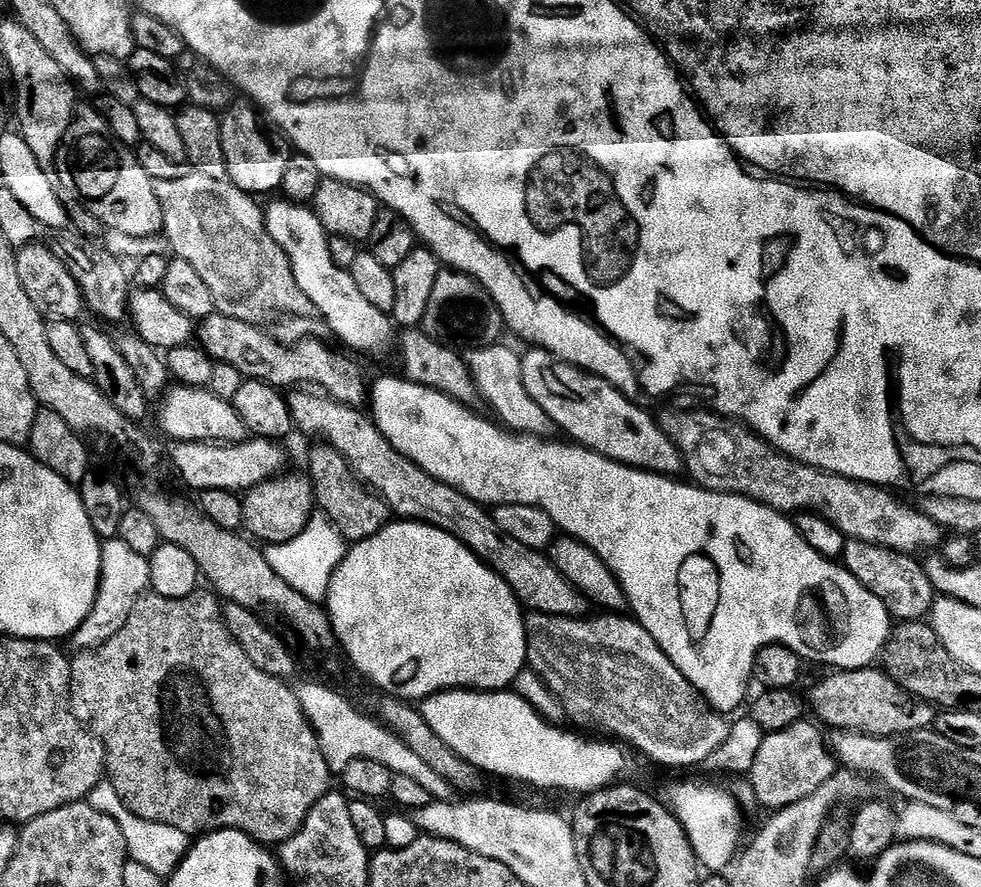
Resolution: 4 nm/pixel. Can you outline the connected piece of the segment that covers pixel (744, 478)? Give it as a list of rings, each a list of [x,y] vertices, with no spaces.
[[[668,410],[664,417],[659,417],[658,423],[666,438],[680,451],[680,457],[684,460],[684,472],[692,475],[689,476],[691,483],[705,488],[707,492],[744,496],[781,514],[818,514],[826,518],[826,522],[838,526],[838,530],[842,530],[848,540],[870,542],[874,546],[882,546],[895,552],[928,554],[939,549],[946,539],[944,529],[938,526],[938,522],[934,522],[934,518],[921,512],[919,507],[912,505],[911,508],[910,505],[895,500],[892,497],[895,495],[889,489],[875,484],[862,484],[858,480],[851,480],[833,472],[822,472],[818,468],[798,462],[786,453],[779,452],[772,444],[766,443],[757,432],[738,420],[730,420],[707,410]]]

